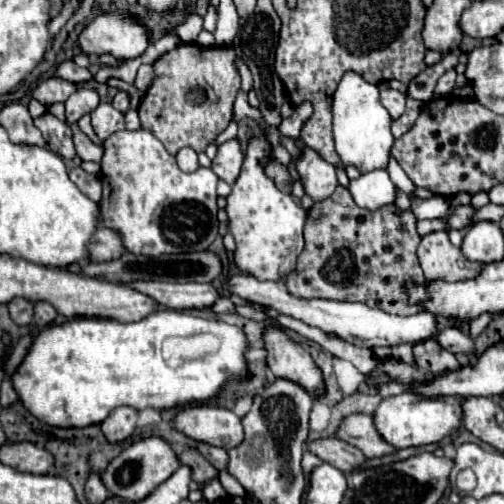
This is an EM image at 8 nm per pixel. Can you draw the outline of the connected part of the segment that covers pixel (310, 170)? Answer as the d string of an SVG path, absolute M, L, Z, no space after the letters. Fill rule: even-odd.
M301 148L295 168L303 182L305 194L311 196L313 202L321 202L333 194L337 186L335 166L325 162L313 148Z

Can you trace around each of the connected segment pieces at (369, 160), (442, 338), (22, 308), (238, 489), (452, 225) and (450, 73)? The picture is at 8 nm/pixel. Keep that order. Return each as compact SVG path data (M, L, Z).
M345 72L335 94L333 94L333 136L335 136L335 150L345 166L353 164L359 168L359 172L371 172L375 168L387 168L389 160L389 150L393 146L393 136L391 136L391 116L383 108L379 100L379 90L375 84L365 82L357 72Z
M445 328L441 330L437 336L437 342L441 342L441 346L445 346L445 350L449 352L465 352L465 354L473 354L473 340L463 334L459 328Z
M13 298L9 304L9 316L15 324L19 326L29 326L33 320L33 302L25 300L25 298Z
M221 470L221 472L219 472L219 482L223 484L223 488L227 490L229 496L245 496L245 494L247 494L245 488L243 488L227 470Z
M465 204L465 206L449 208L447 214L441 216L441 220L447 222L449 230L465 230L475 222L475 214L477 214L477 208L471 204Z
M447 70L447 72L437 80L433 98L441 98L441 96L445 96L445 94L451 94L453 88L455 88L455 70Z

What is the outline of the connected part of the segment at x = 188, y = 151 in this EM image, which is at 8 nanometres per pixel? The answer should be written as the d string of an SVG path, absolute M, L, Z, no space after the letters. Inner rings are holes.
M183 148L179 154L177 154L177 164L183 172L195 172L199 168L199 162L197 162L197 152L193 148Z

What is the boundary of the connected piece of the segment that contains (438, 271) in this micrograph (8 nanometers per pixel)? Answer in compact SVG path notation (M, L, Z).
M431 232L423 236L417 248L417 258L427 280L465 280L477 276L481 270L481 262L467 260L461 248L451 244L447 232Z

